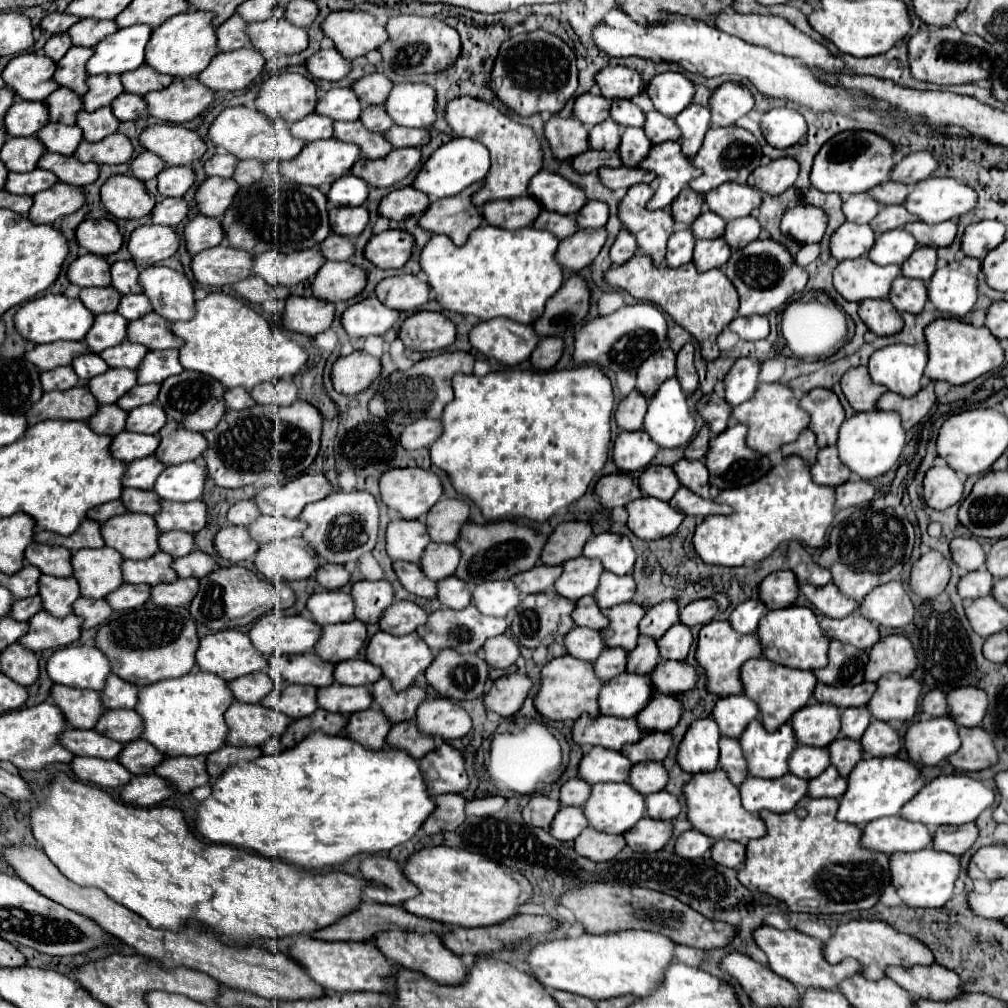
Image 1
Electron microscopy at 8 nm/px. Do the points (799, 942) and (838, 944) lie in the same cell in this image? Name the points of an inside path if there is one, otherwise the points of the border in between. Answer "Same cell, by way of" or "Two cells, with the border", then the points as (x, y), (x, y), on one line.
Two cells, with the border (824, 942), (824, 958), (827, 958), (827, 961), (829, 963), (841, 963), (841, 961), (844, 961), (846, 958), (856, 959), (860, 963), (862, 974)

